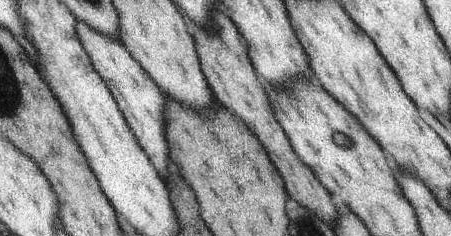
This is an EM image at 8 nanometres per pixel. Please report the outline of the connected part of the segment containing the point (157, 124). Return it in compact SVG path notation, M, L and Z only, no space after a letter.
M77 21L76 34L86 54L90 57L96 72L110 89L138 144L149 156L150 162L158 174L166 180L170 158L167 140L165 139L165 119L163 118L166 100L164 92L124 48L120 40L90 28L84 21Z

